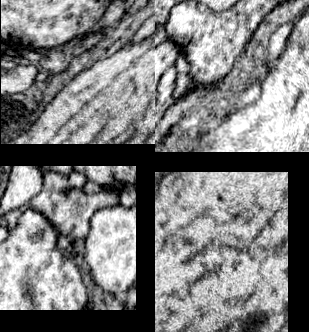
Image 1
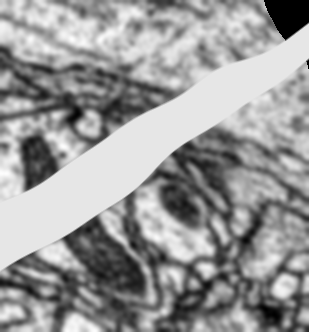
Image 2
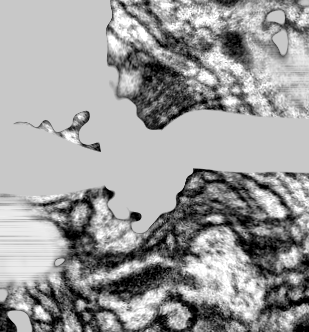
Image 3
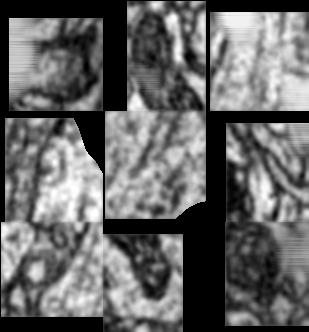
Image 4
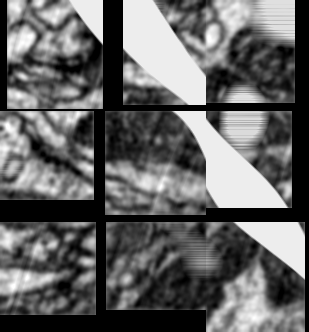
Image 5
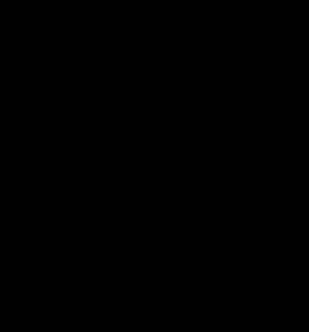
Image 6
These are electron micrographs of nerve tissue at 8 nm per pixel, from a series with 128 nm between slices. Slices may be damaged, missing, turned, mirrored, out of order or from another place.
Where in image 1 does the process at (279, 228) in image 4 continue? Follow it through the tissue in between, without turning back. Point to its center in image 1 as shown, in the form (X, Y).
(115, 246)

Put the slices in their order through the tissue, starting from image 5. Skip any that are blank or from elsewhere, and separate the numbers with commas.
5, 3, 4, 2, 1

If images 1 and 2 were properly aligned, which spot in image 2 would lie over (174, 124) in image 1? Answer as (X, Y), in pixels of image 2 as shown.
(196, 160)

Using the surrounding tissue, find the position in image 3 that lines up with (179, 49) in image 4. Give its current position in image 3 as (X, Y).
(106, 253)

